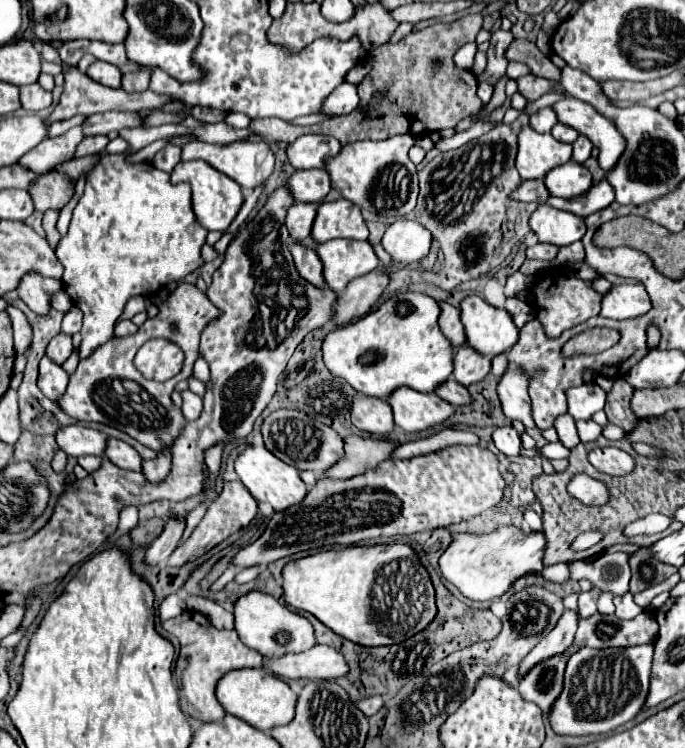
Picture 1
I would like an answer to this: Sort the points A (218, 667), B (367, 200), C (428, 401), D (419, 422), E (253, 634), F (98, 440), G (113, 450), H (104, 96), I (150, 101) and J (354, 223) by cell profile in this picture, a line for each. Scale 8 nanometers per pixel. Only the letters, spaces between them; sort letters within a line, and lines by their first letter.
A
B
C D
E
F
G
H I
J

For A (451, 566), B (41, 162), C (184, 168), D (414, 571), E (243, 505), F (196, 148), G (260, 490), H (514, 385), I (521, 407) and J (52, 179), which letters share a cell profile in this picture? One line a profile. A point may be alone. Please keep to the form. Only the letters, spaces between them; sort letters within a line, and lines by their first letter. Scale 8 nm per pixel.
A
B
C
D
E
F
G
H I
J

